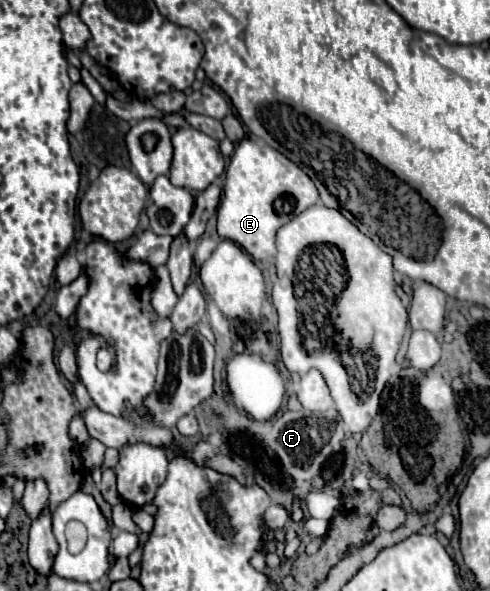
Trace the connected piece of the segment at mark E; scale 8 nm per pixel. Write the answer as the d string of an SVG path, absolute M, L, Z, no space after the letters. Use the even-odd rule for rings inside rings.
M242 140L236 144L230 166L226 168L224 196L218 206L218 236L242 246L254 262L262 262L276 254L276 230L318 200L314 182L284 154L266 144Z

